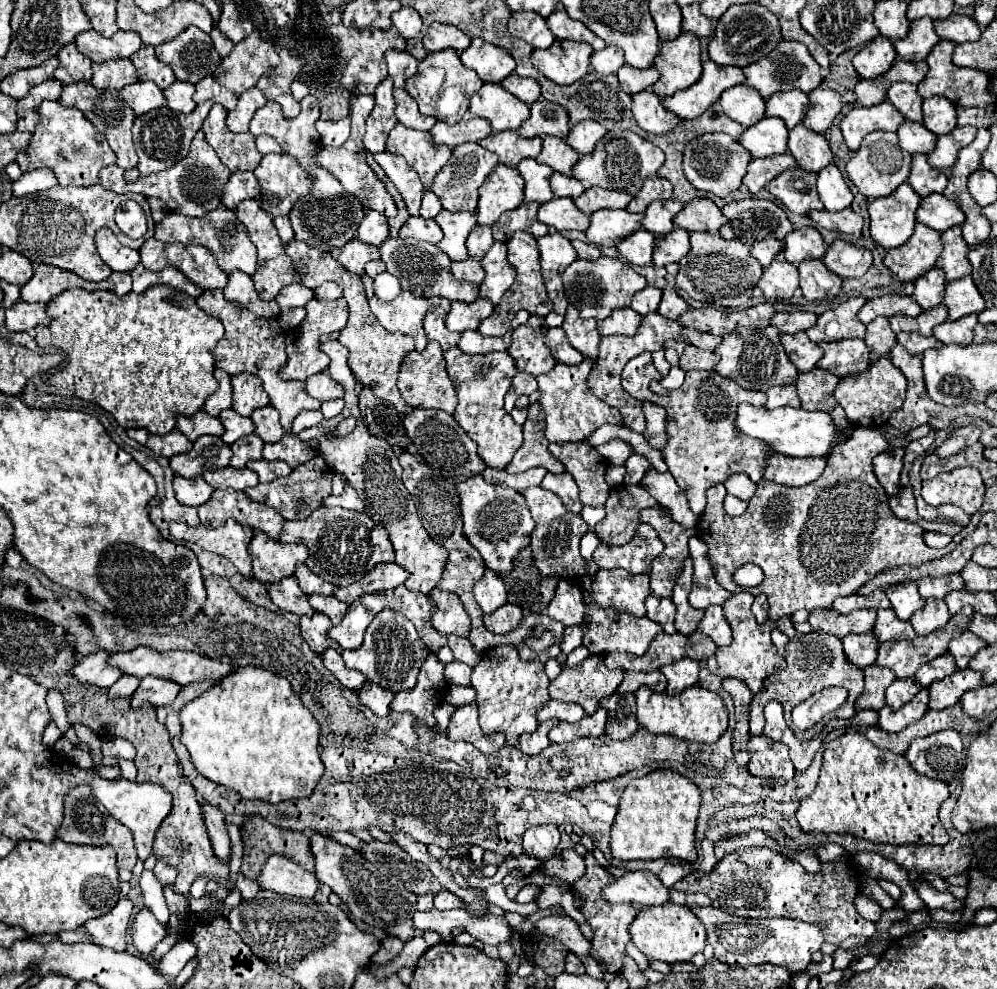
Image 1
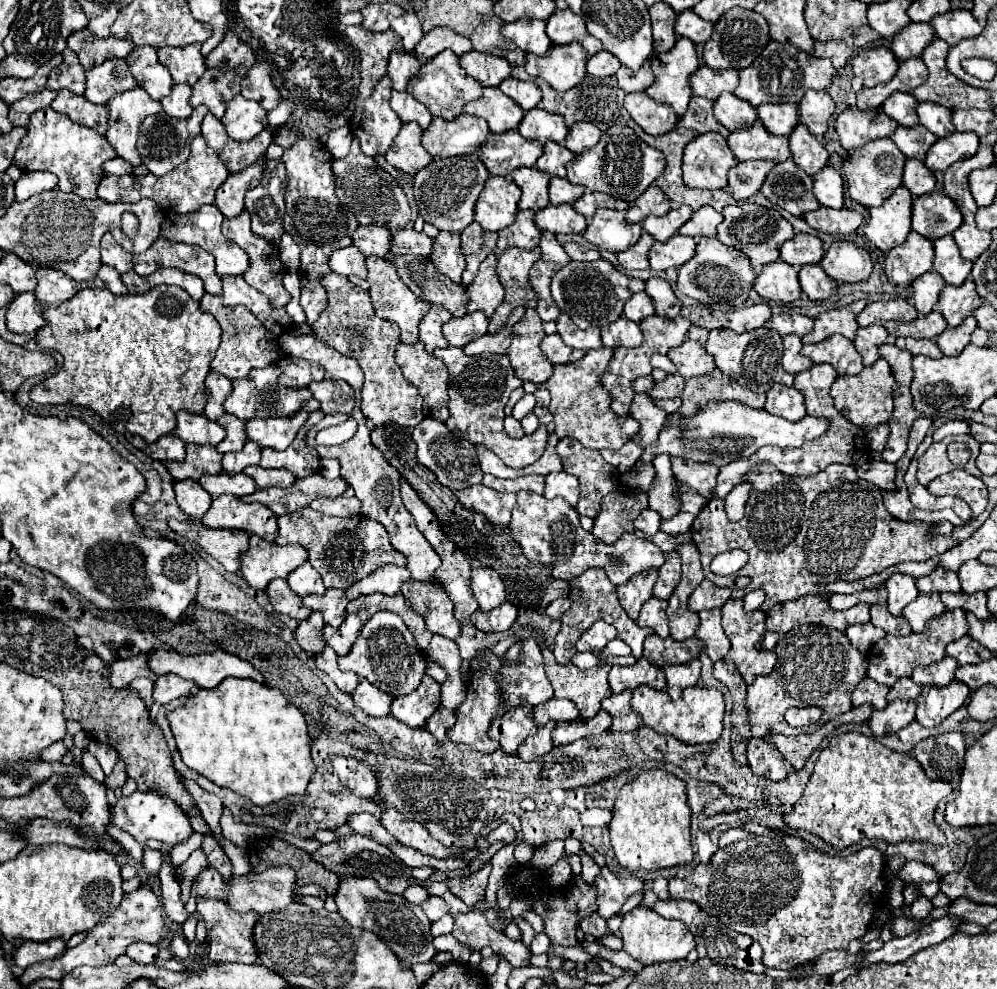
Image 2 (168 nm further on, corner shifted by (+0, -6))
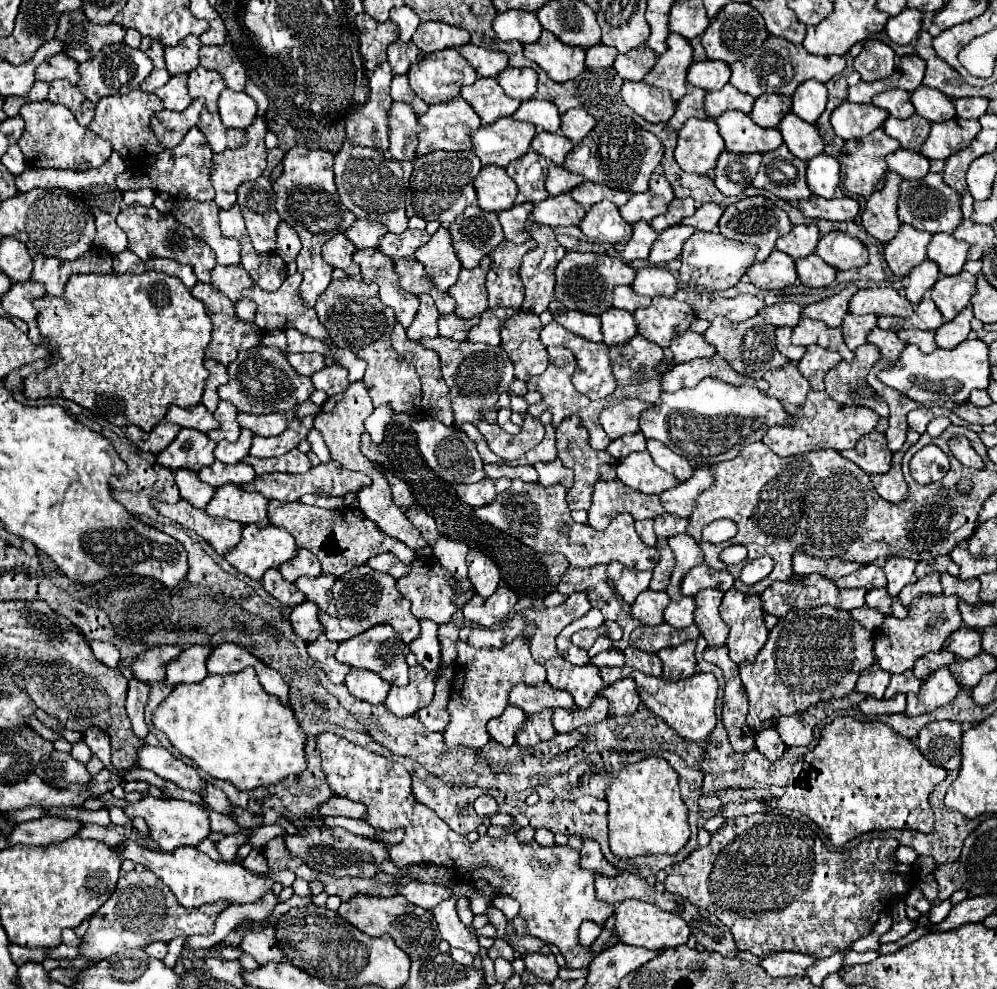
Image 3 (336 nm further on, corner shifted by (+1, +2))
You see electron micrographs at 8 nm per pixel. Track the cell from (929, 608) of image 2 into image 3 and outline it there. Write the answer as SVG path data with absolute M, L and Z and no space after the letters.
M932 572L932 574L924 576L924 578L916 580L914 584L908 584L906 588L902 588L902 592L898 594L898 598L900 598L900 602L902 602L906 608L910 608L912 600L918 598L918 596L922 596L922 594L930 594L930 596L938 596L938 594L942 594L940 574Z

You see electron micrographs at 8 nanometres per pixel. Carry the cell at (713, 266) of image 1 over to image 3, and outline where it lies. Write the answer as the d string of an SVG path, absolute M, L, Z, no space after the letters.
M694 232L680 254L680 280L688 286L702 286L708 290L728 290L740 282L746 270L754 264L756 248L744 242L724 238L720 232Z

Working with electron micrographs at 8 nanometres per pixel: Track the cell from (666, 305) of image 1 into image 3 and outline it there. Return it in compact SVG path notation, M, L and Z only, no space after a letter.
M654 266L640 268L636 280L632 282L632 288L634 288L634 292L650 296L650 298L654 298L654 296L670 296L672 298L678 290L676 278L668 270L654 268Z

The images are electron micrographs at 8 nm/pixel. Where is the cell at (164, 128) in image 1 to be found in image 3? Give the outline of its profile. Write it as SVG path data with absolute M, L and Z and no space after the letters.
M194 100L186 110L174 112L174 110L160 110L150 118L150 128L162 148L174 148L182 142L182 136L198 124L200 110L204 108L202 100Z

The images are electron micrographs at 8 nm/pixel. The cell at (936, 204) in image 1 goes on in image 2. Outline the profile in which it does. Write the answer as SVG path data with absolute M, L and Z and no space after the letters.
M935 190L913 200L911 230L919 232L929 240L943 238L955 232L963 224L963 216L953 200L949 200L941 190Z

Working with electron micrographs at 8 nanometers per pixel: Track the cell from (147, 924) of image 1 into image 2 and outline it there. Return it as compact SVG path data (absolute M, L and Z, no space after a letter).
M173 938L171 940L171 952L175 954L175 958L181 958L181 960L185 960L187 956L189 956L189 944L183 940L183 938Z

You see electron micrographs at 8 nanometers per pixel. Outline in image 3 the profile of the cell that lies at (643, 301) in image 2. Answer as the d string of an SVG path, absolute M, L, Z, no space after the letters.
M632 286L614 288L614 308L622 308L622 310L628 310L628 312L634 312L638 308L648 308L648 306L650 306L650 298L636 294L632 290Z

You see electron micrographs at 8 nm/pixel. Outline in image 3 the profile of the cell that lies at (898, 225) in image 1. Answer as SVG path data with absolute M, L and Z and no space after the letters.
M894 172L886 174L884 190L874 192L862 214L862 226L868 234L878 238L880 242L888 242L898 234L900 220L898 220L898 188L902 178Z

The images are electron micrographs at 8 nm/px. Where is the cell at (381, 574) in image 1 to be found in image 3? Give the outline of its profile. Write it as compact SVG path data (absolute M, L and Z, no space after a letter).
M378 554L378 556L372 556L366 564L370 568L378 570L378 572L384 572L384 574L394 576L396 580L400 580L402 576L406 576L406 572L410 572L410 564L402 564L394 554Z

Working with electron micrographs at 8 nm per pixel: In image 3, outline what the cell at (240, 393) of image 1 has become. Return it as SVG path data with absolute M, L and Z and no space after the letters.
M254 346L238 354L238 358L228 366L228 384L218 388L218 396L222 400L232 402L240 412L248 414L272 414L292 410L296 404L310 398L315 391L310 378L296 374L286 356L278 348Z

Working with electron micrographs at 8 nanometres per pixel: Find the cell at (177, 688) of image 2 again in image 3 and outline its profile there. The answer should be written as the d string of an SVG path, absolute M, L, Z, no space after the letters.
M192 646L184 650L178 658L174 658L166 666L166 682L170 686L178 686L186 682L202 682L206 678L208 654L210 654L210 646Z

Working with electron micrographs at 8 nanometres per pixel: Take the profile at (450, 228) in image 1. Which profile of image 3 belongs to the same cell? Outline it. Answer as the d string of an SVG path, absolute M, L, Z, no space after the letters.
M442 226L438 232L416 250L416 260L424 264L426 274L432 278L440 292L446 292L450 286L458 282L460 274L460 260L454 252L450 232Z

